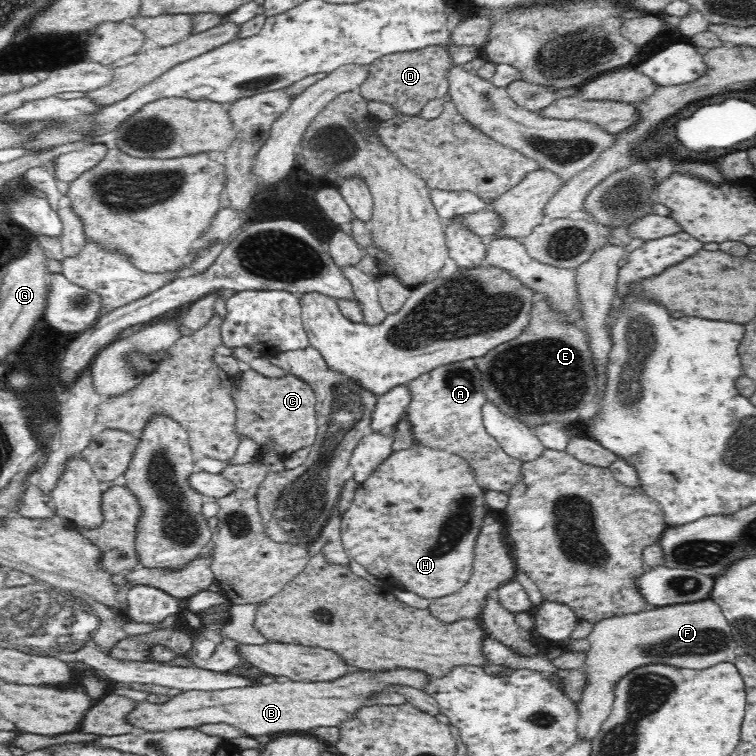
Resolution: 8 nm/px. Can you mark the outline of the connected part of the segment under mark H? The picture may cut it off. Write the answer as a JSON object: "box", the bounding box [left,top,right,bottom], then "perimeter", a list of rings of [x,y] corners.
{"box":[341,442,490,600],"perimeter":[[[417,442],[410,448],[397,450],[390,453],[390,456],[381,462],[376,470],[360,484],[360,488],[356,489],[355,498],[352,500],[352,506],[346,510],[341,516],[341,542],[349,556],[349,560],[354,560],[364,567],[366,571],[376,579],[382,582],[392,582],[396,589],[406,590],[406,592],[414,592],[422,598],[430,600],[439,599],[449,594],[457,593],[469,580],[473,570],[474,550],[478,536],[480,535],[484,516],[487,515],[490,508],[487,506],[485,500],[485,489],[483,489],[478,482],[476,482],[476,473],[464,458],[456,453],[448,450],[436,449],[422,445]]]}

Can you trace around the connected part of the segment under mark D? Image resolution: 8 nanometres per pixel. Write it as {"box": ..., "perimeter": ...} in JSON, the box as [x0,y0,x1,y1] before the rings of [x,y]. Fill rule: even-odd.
{"box":[358,46,454,115],"perimeter":[[[440,46],[388,54],[367,66],[368,76],[358,92],[368,101],[391,104],[398,114],[418,115],[425,104],[447,93],[449,87],[446,74],[454,65],[448,51]]]}

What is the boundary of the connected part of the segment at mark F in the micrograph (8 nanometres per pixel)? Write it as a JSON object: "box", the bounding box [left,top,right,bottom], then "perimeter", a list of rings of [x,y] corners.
{"box":[577,598,741,740],"perimeter":[[[708,598],[706,600],[673,604],[663,607],[655,607],[654,610],[646,612],[625,614],[612,618],[604,618],[594,624],[592,632],[588,634],[590,649],[585,660],[586,666],[583,671],[586,675],[586,686],[584,686],[582,698],[577,702],[579,720],[577,722],[577,733],[579,740],[592,740],[602,730],[602,724],[608,718],[614,702],[613,688],[624,675],[627,675],[642,665],[660,663],[678,668],[705,669],[719,662],[734,663],[741,652],[740,647],[733,639],[731,626],[716,601]]]}

